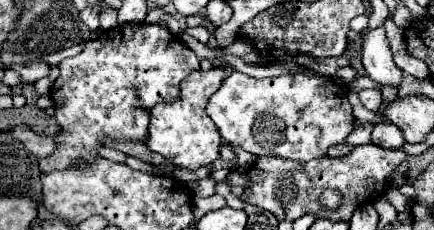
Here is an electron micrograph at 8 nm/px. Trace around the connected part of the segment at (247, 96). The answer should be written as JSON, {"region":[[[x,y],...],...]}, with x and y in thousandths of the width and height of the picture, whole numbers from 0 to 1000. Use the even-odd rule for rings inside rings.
{"region":[[[535,313],[516,339],[507,391],[498,409],[488,409],[479,461],[475,461],[475,487],[479,504],[488,513],[488,530],[498,539],[498,557],[507,565],[507,591],[530,617],[535,635],[548,635],[567,661],[581,661],[590,678],[654,678],[654,687],[673,687],[673,696],[691,696],[691,704],[710,704],[719,687],[742,687],[751,678],[756,643],[760,635],[774,635],[774,626],[793,626],[797,617],[797,591],[811,574],[816,557],[816,504],[811,504],[811,461],[802,443],[802,400],[788,365],[774,365],[765,339],[728,339],[728,330],[710,330],[710,322],[654,322],[645,339],[576,339],[558,313]]]}

